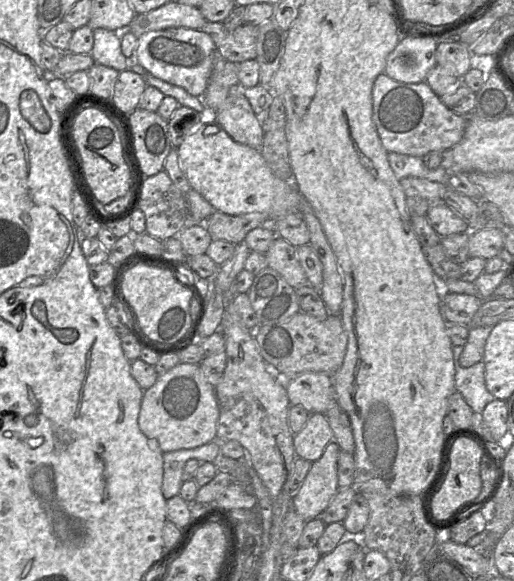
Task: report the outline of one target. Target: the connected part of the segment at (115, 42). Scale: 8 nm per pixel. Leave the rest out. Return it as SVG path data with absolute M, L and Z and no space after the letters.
M96 28L93 29L93 35L94 44L90 54L95 63L118 72L129 69L129 59L121 50L121 32Z

